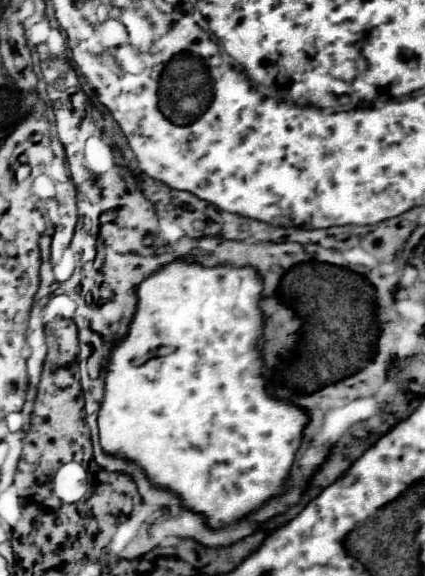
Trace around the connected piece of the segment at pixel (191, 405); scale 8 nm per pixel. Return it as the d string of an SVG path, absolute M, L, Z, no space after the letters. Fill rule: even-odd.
M175 259L167 265L163 265L161 269L157 269L155 273L151 273L149 277L145 277L137 285L137 307L135 307L135 315L129 323L129 331L125 337L121 337L113 343L113 347L109 351L109 359L103 367L105 395L101 401L99 415L97 415L99 443L101 443L103 453L111 455L111 457L127 459L127 461L139 465L155 487L167 489L173 495L177 495L181 499L181 505L193 513L203 515L207 527L211 527L211 529L221 529L221 527L233 525L233 523L245 519L249 513L263 507L263 503L267 503L273 497L277 497L279 493L283 493L285 481L291 475L295 453L303 439L303 429L309 423L309 415L303 407L275 399L267 393L267 379L263 375L263 353L253 353L253 343L255 345L259 343L259 339L263 337L263 325L265 325L265 315L261 311L261 295L263 295L263 279L255 271L255 267L239 267L239 269L229 267L229 265L203 267L199 261ZM219 295L225 295L225 299L221 303L219 303ZM161 345L171 345L173 351L163 357L149 355L149 353L155 353Z

